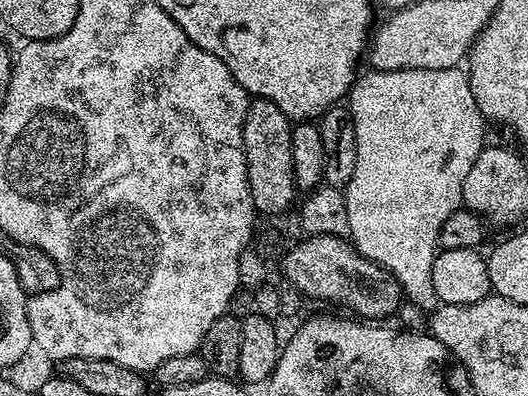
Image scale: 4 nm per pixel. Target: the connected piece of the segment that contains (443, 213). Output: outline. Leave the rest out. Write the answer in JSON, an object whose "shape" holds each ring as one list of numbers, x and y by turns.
{"shape":[[461,67,451,69,399,69,398,71,374,71,366,70,354,83,347,96,347,106,353,124,355,125,355,173,351,173,351,181,347,181,343,192,346,199,348,224,350,226,348,238,356,247,359,254,369,258,371,262,385,267,401,286,404,298,409,299,417,307,422,307,425,313,432,313,437,310,439,300,435,293,435,281,433,280,433,262,439,250,439,240,443,221,451,217,451,213,462,210,463,204,461,194,463,193,463,181,467,181,467,173,471,165,479,157,482,147,486,146,485,126,487,120,481,114,479,105,475,105,475,93,471,93,469,76]]}

